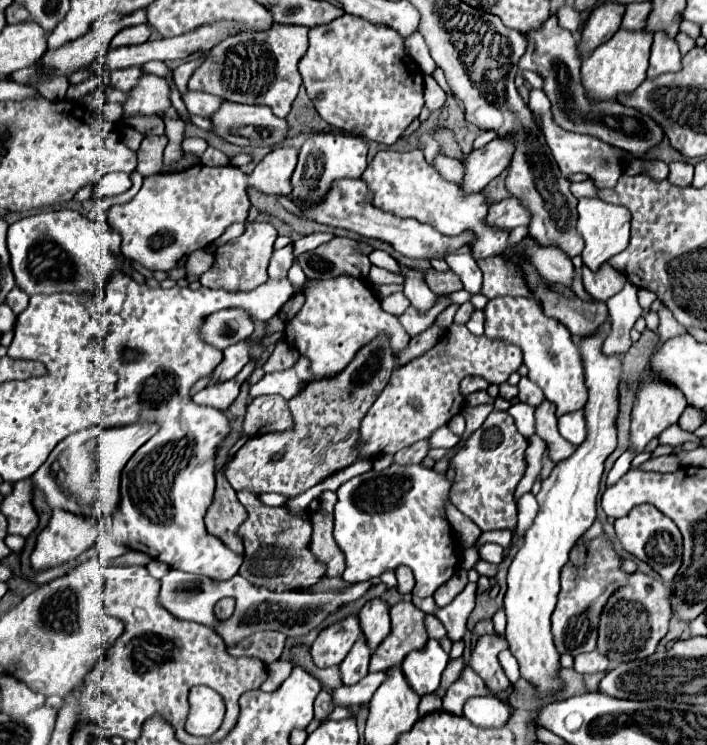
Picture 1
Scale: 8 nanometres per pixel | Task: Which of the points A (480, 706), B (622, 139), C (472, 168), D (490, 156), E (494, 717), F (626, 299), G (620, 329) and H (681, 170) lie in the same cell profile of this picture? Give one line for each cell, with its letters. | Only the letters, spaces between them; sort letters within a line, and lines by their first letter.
A E
B
C D
F G
H

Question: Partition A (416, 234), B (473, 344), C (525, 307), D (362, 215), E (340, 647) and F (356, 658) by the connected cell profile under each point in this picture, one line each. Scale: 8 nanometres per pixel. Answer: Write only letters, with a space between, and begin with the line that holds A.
A D
B
C
E
F

